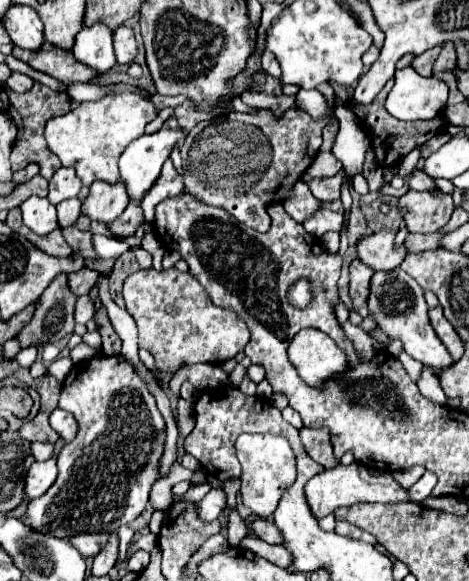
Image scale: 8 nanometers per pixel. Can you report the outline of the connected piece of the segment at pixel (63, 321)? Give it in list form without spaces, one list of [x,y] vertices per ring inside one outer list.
[[[60,273],[36,301],[32,321],[16,337],[22,347],[54,343],[74,331],[76,295],[68,287],[68,273]]]

